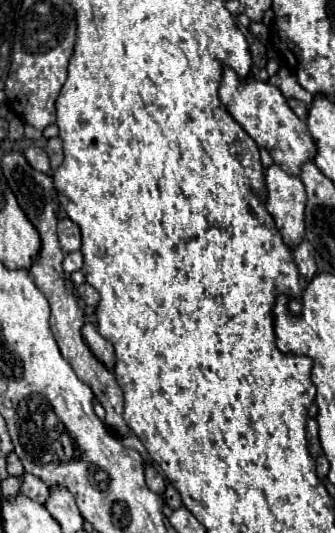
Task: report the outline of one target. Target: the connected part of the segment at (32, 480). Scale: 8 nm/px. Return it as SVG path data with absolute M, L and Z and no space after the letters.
M26 473L24 483L22 483L22 493L28 495L30 499L38 501L38 503L44 503L44 501L48 501L48 493L50 493L50 489L48 489L40 479L36 479L34 475Z

